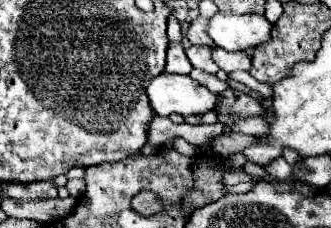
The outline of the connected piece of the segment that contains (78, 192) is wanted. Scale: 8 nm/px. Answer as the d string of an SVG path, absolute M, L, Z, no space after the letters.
M70 179L66 184L66 188L70 196L79 198L84 194L86 184L84 179Z

